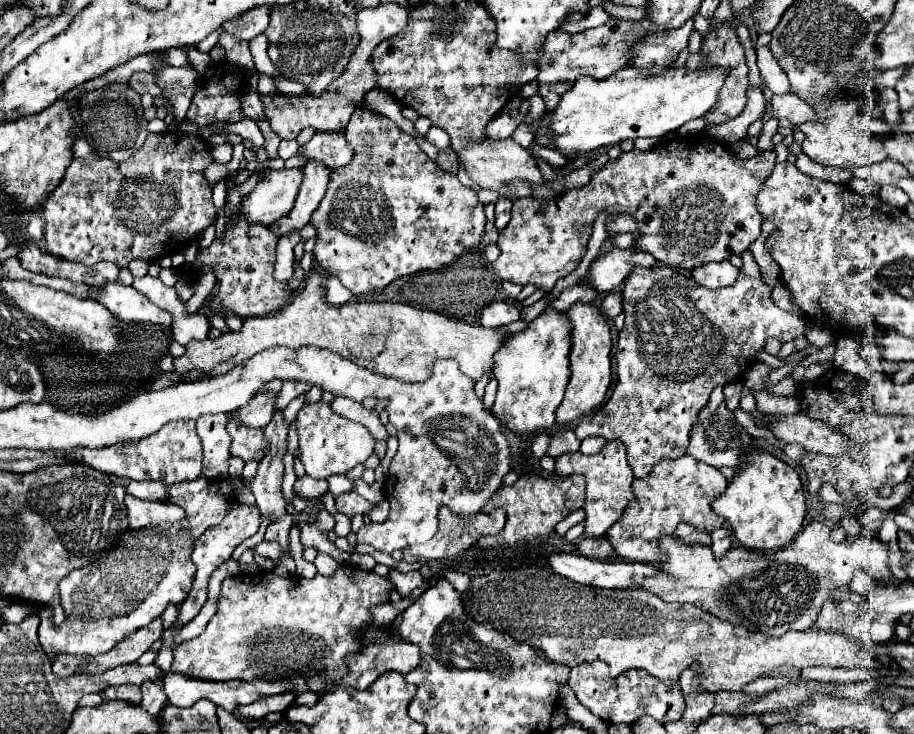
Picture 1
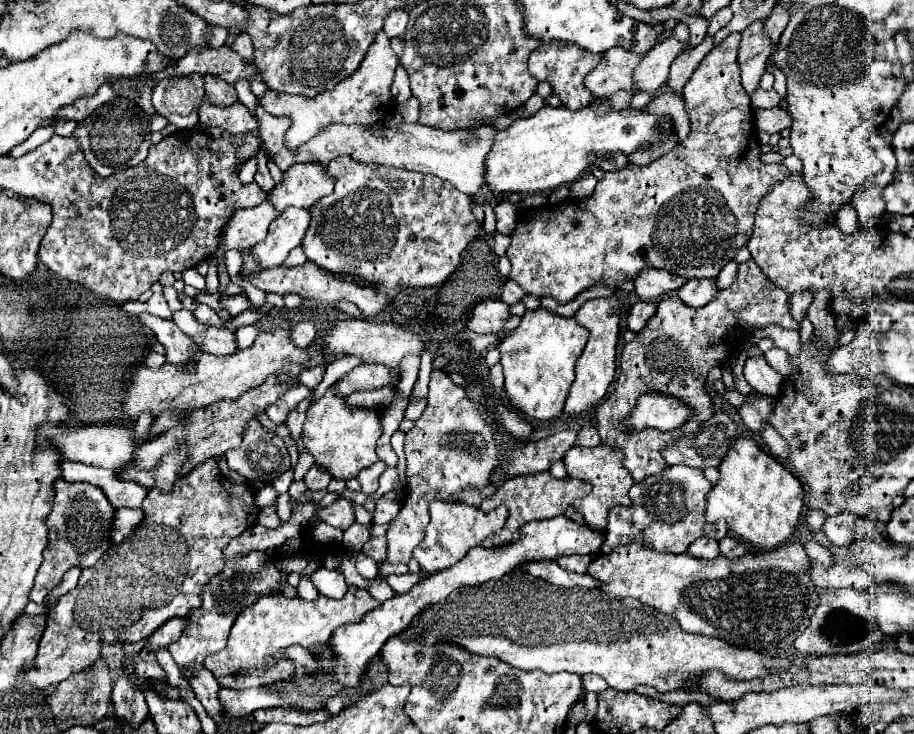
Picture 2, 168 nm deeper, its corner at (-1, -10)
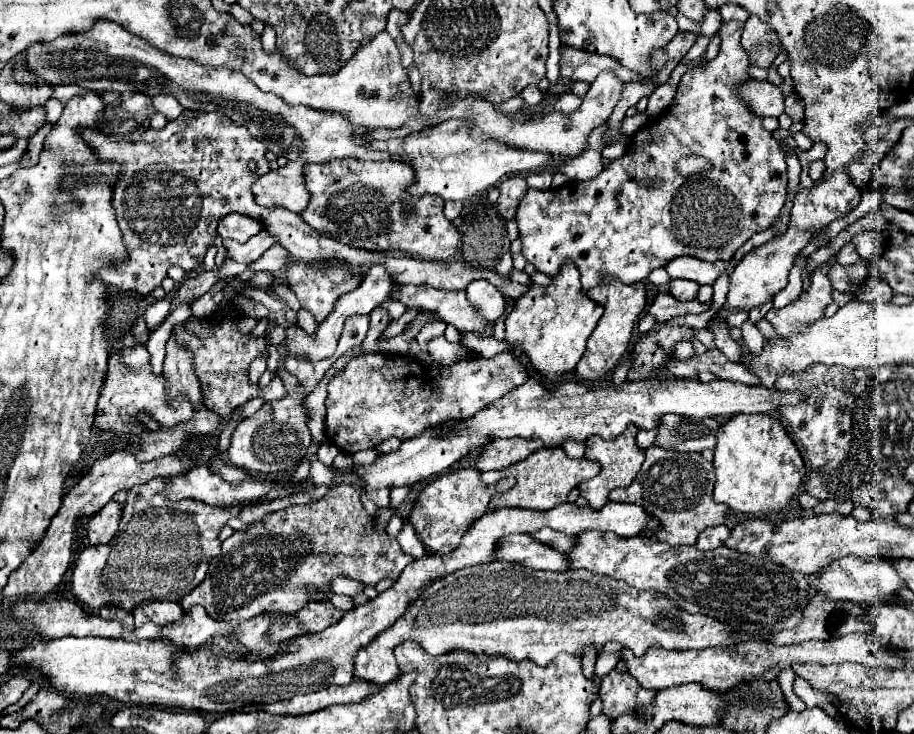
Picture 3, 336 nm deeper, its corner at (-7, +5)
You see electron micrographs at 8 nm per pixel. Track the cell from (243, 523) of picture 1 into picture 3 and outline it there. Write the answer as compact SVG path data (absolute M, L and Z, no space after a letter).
M149 601L149 605L137 605L137 609L133 609L133 617L137 627L147 621L153 621L157 625L167 625L181 621L183 609L179 603L171 601Z

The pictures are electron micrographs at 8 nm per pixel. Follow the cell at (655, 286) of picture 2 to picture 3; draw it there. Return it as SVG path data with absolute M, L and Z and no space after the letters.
M679 257L673 259L665 269L671 275L671 279L689 279L689 281L697 281L697 285L713 285L723 273L731 273L737 267L737 259L729 259L729 261L717 261L717 263L709 263L709 261L697 261L697 257Z

